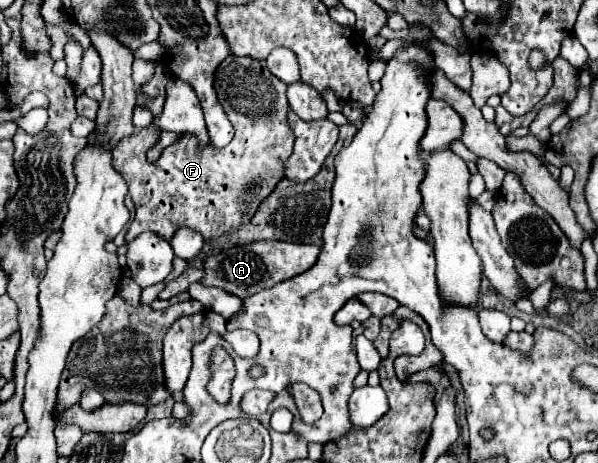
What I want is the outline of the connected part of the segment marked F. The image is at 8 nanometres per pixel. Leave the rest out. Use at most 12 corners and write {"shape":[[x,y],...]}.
{"shape":[[229,55],[223,149],[155,126],[113,149],[135,203],[126,243],[247,225],[293,151],[285,83]]}

